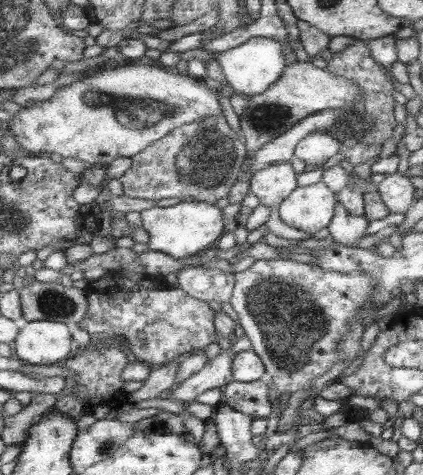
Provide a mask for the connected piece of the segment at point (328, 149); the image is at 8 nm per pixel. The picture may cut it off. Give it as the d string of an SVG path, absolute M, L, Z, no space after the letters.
M317 131L298 144L295 157L302 159L307 168L313 168L324 165L330 157L334 157L343 149L343 143L334 139L333 135L325 131Z

